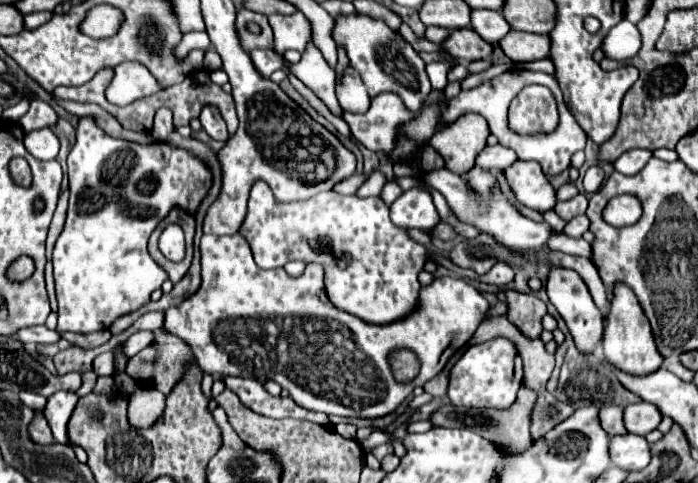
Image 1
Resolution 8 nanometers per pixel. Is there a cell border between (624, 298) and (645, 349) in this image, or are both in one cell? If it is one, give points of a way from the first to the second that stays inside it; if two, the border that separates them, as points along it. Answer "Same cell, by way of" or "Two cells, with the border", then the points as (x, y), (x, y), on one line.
Same cell, by way of (629, 326)

